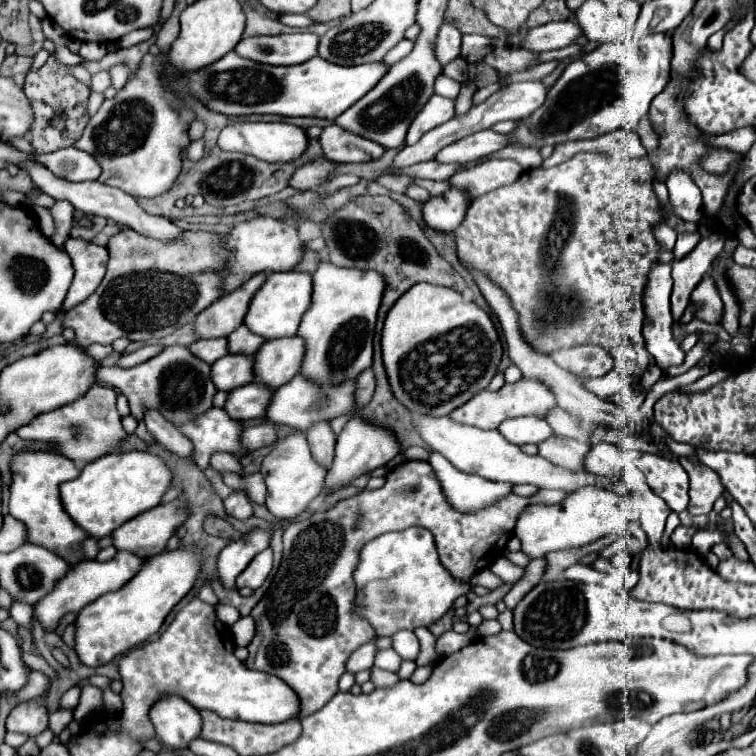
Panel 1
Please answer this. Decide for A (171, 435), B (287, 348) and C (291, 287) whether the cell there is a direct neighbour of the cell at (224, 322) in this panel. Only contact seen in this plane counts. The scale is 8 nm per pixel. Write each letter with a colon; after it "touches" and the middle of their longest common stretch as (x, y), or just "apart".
A: apart
B: apart
C: touches (251, 297)

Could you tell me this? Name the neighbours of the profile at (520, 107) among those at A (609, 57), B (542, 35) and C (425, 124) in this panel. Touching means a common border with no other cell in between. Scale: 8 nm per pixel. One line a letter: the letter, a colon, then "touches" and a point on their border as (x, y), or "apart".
A: touches (537, 107)
B: apart
C: touches (430, 129)

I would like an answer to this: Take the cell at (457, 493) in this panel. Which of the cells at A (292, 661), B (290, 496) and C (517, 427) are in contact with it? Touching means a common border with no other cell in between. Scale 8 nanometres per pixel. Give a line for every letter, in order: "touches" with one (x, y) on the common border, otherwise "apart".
A: touches (450, 504)
B: apart
C: apart

